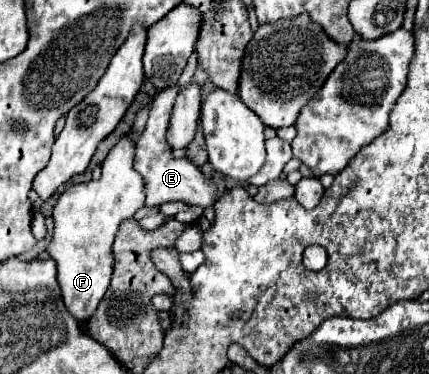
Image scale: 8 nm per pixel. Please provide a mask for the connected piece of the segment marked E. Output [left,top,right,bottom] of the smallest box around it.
[134,86,216,208]

